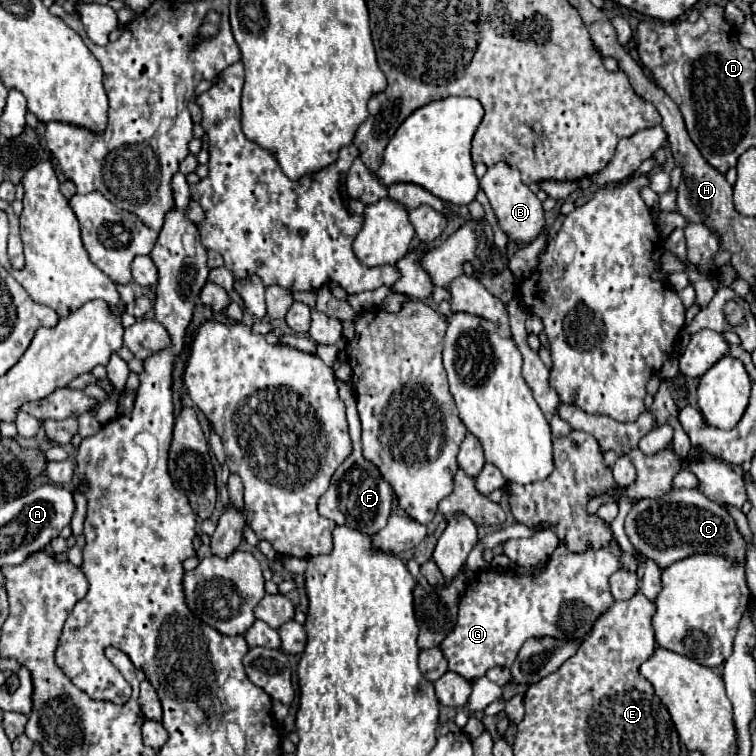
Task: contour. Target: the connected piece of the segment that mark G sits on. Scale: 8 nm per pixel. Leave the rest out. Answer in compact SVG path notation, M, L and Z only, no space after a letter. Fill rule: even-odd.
M611 541L601 549L587 547L583 553L573 553L567 549L567 545L561 543L549 557L545 569L533 575L517 577L511 571L499 573L493 569L477 573L477 579L467 587L467 591L459 601L459 615L453 631L441 643L441 649L449 661L449 669L473 681L483 677L487 669L495 665L501 667L513 665L521 645L529 637L545 637L545 635L565 637L565 639L585 637L585 633L591 631L601 611L607 611L615 601L609 591L609 577L617 569L621 569L621 547Z

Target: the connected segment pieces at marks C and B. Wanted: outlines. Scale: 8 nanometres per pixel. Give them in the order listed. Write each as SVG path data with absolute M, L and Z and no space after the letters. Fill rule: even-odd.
M673 489L661 499L635 503L625 517L625 533L629 541L661 569L697 553L723 555L733 563L745 563L747 559L747 541L739 533L735 519L725 507L695 489Z
M497 163L487 169L483 179L479 181L479 187L485 191L485 195L491 203L491 209L495 213L495 219L497 219L499 227L505 231L505 235L509 237L509 241L513 241L517 245L529 245L531 241L537 239L537 235L545 227L543 207L541 207L541 201L537 199L537 195L521 181L521 177L515 169L509 169L509 165L505 165L505 163Z

